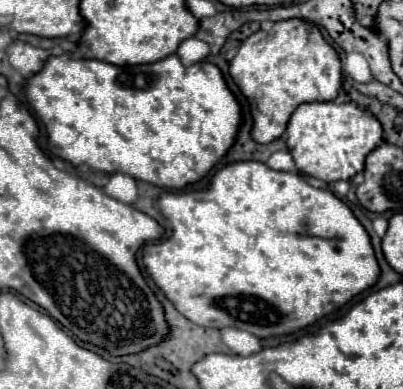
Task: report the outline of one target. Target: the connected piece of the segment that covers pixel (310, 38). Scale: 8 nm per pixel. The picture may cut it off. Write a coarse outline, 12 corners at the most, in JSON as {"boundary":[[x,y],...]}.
{"boundary":[[305,20],[261,26],[229,74],[251,138],[283,136],[303,102],[331,102],[341,60]]}

